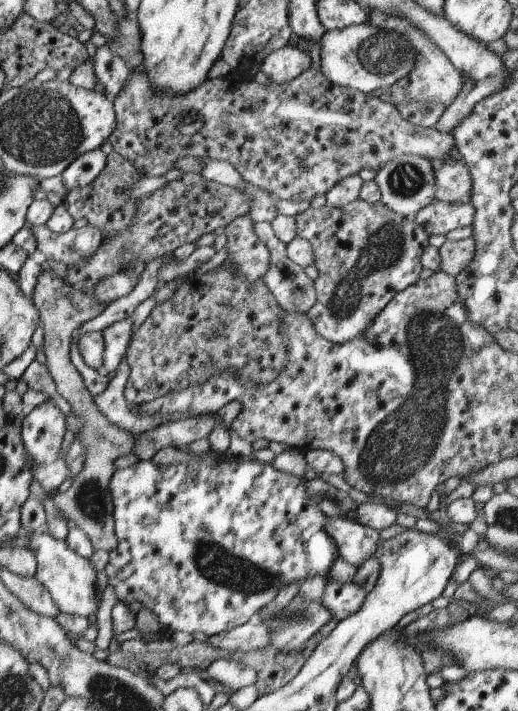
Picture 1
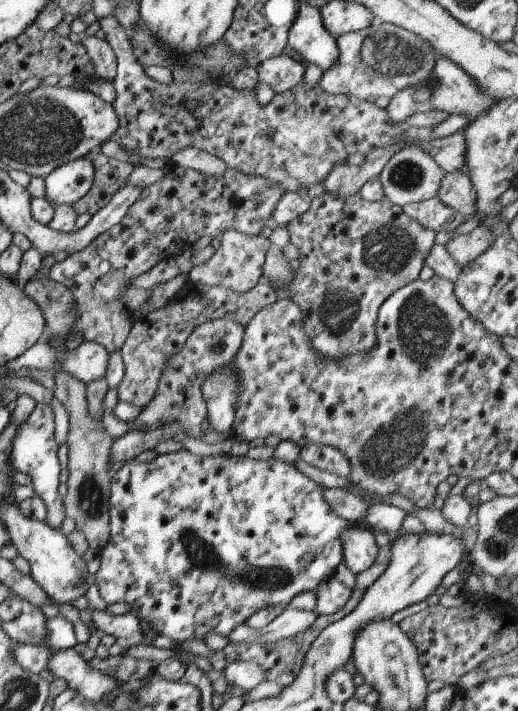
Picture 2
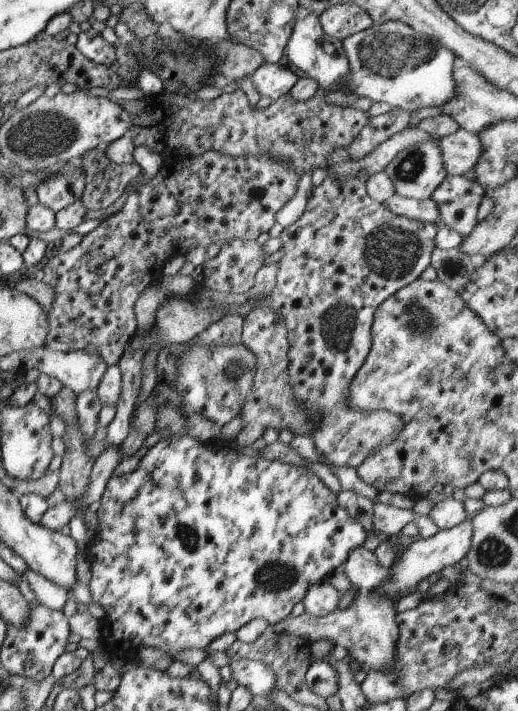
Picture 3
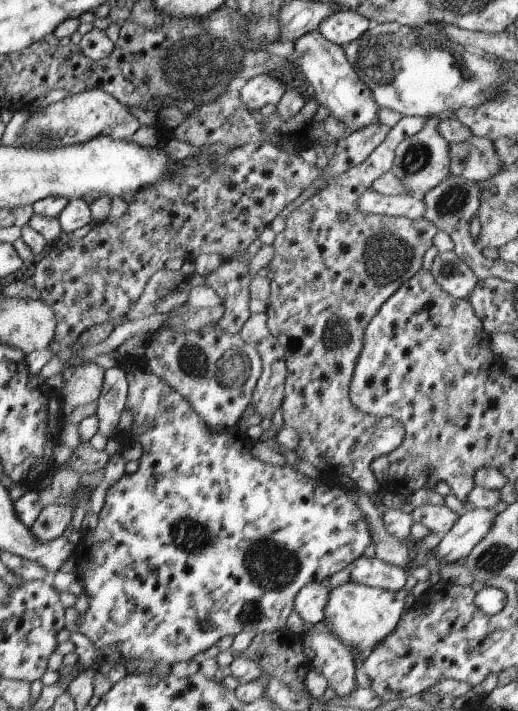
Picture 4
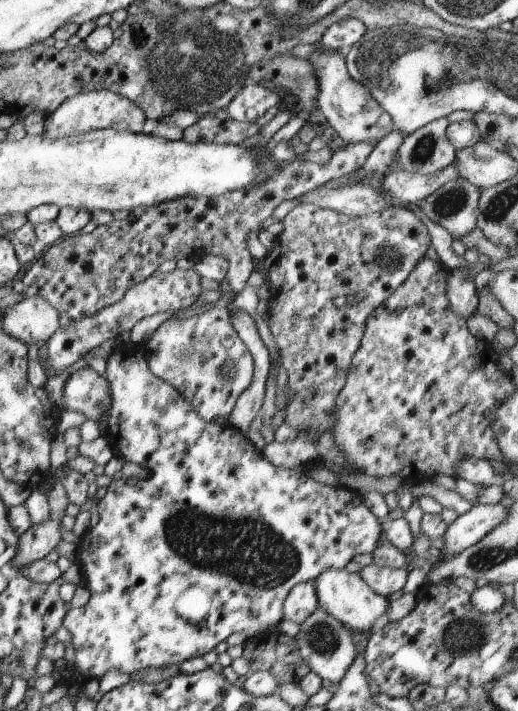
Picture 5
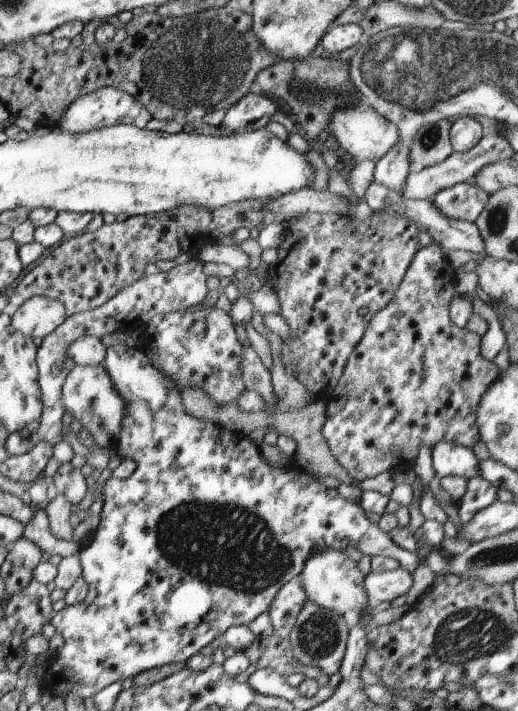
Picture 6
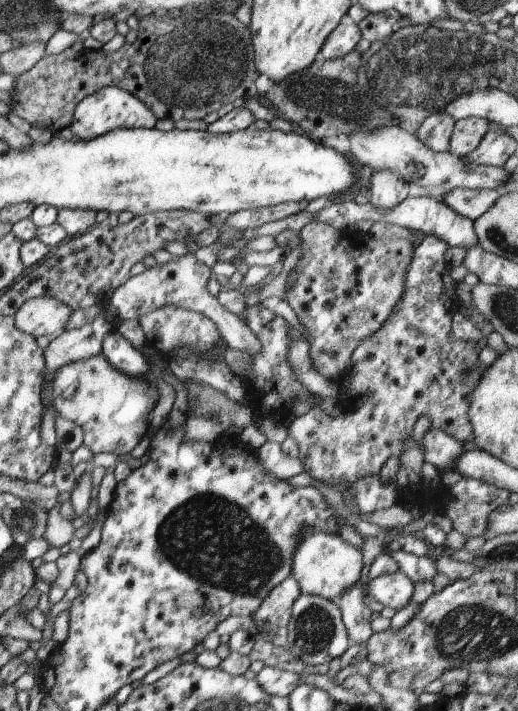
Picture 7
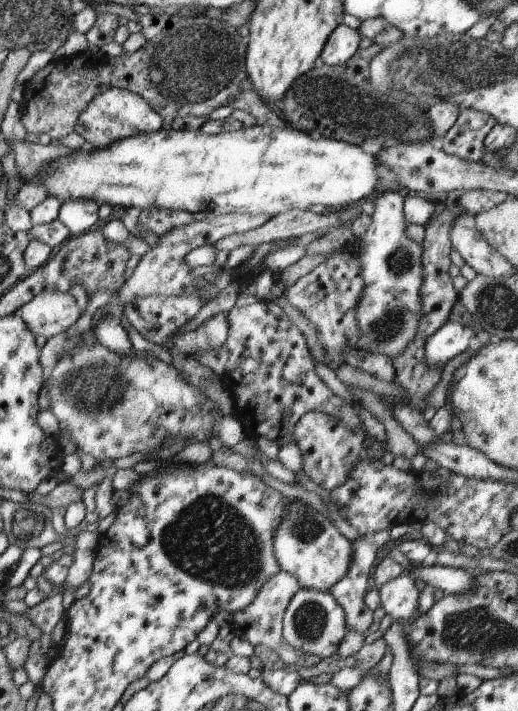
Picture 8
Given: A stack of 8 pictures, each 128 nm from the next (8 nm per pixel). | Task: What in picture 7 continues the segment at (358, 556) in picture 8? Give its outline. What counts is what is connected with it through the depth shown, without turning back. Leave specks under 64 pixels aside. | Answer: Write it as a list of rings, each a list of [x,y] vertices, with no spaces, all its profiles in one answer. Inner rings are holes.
[[[359,580],[343,590],[339,596],[333,600],[339,608],[342,624],[344,625],[348,644],[364,644],[371,637],[372,631],[370,622],[373,619],[372,612],[367,607],[367,601],[362,593]]]

